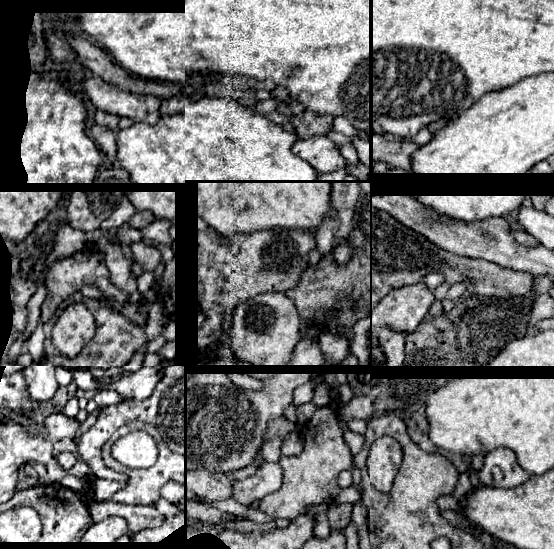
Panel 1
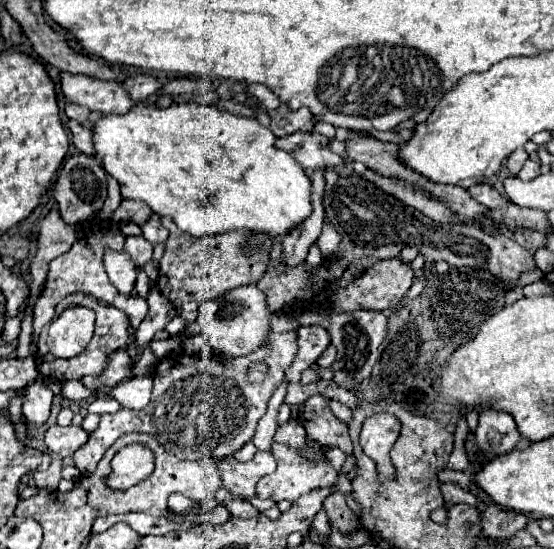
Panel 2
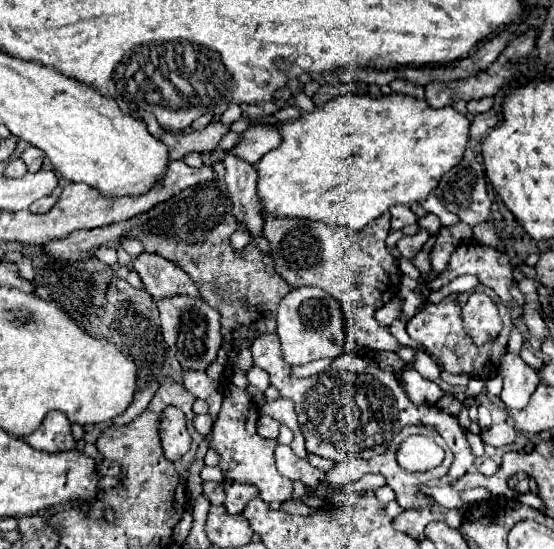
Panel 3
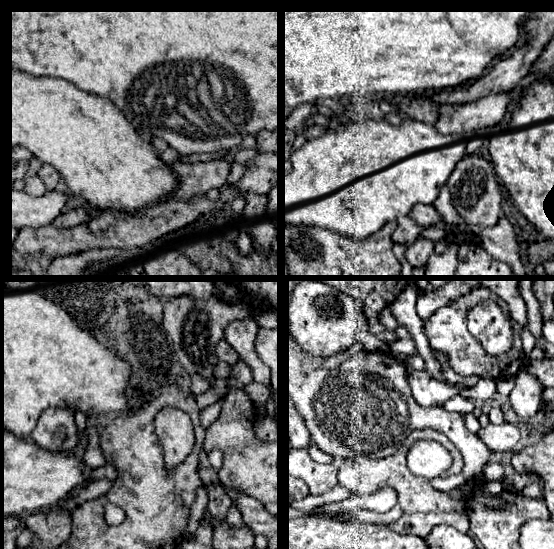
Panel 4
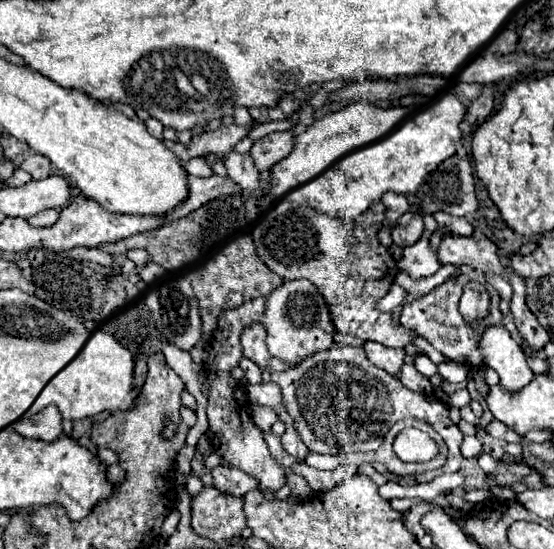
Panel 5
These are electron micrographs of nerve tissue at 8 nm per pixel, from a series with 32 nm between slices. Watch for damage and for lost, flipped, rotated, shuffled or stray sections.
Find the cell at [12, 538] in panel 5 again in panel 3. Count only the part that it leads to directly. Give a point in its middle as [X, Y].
[39, 539]

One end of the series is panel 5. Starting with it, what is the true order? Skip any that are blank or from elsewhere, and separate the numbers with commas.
5, 3, 1, 4, 2

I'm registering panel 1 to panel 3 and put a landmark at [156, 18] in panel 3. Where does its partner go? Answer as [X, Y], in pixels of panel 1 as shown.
[427, 25]

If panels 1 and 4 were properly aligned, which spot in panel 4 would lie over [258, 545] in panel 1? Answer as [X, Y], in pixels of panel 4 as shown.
[305, 531]

